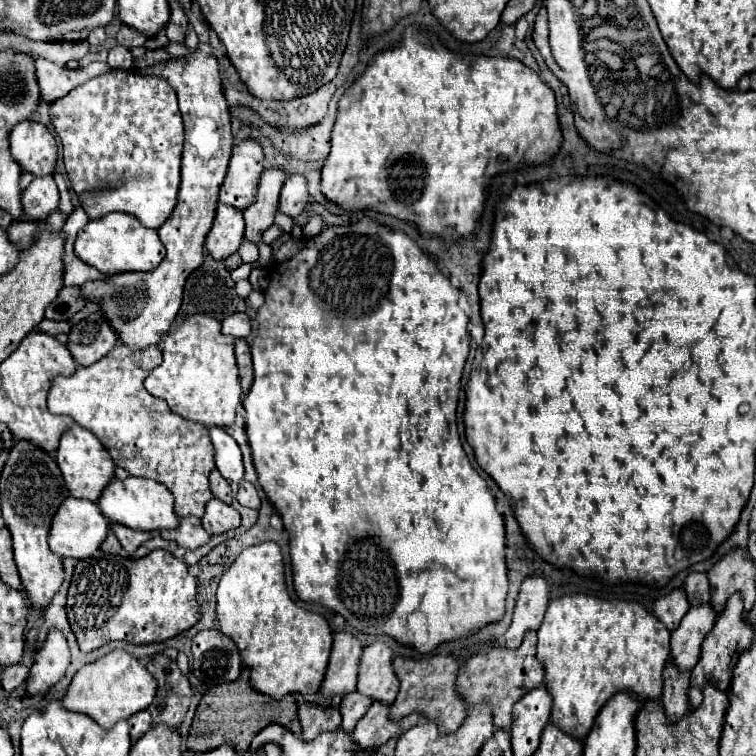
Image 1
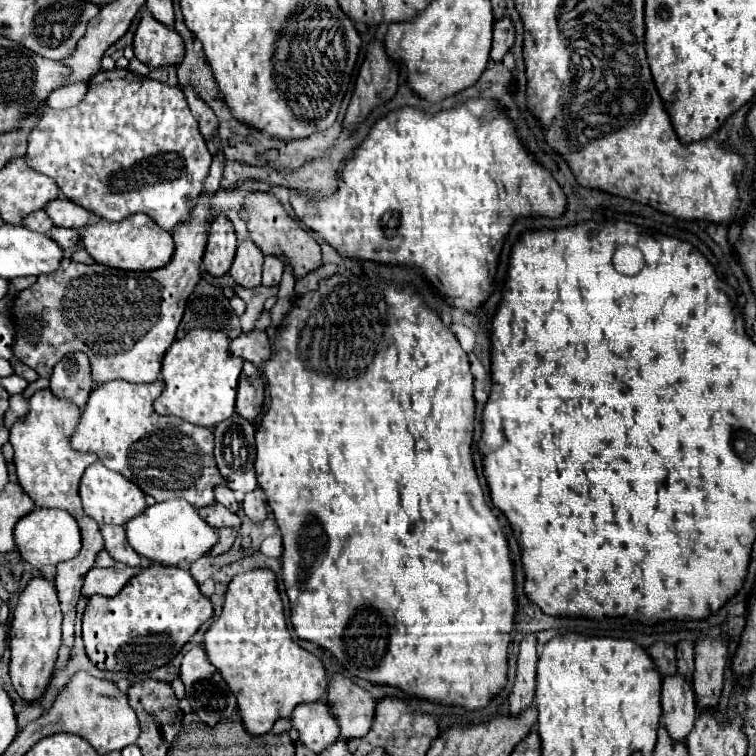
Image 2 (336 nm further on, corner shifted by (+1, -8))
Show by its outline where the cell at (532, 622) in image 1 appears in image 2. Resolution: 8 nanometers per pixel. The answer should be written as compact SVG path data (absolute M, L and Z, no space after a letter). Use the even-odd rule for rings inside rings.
M526 635L520 643L518 655L518 671L514 691L510 695L510 715L522 713L522 709L530 707L536 693L536 635Z

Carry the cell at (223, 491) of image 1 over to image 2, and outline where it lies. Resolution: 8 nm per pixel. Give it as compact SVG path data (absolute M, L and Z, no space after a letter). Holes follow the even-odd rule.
M218 485L216 489L214 489L214 497L216 497L216 501L220 503L220 505L224 505L224 507L228 507L230 511L238 511L238 501L236 501L236 495L234 495L234 491L230 489L230 487L226 487L226 485Z

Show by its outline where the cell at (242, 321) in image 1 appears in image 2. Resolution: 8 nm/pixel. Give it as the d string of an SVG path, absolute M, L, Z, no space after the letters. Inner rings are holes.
M252 331L252 333L244 333L238 339L234 339L230 343L230 355L240 357L244 361L254 363L256 367L262 365L264 361L270 359L272 349L270 349L270 341L268 335L264 331Z

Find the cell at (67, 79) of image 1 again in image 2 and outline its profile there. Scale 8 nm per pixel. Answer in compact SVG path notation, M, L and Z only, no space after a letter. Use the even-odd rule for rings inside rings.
M76 83L76 85L60 87L58 91L54 91L48 97L48 105L54 109L70 109L84 99L86 91L88 91L88 83Z

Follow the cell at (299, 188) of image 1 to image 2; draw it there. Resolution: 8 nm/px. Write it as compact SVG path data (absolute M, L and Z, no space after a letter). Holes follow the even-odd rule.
M266 257L264 259L264 271L262 271L262 285L264 287L278 287L284 273L284 265L278 257Z

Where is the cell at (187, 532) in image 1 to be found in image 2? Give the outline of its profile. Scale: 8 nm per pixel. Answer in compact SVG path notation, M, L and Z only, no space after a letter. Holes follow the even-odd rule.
M220 529L218 531L218 537L220 537L220 541L214 545L214 549L210 551L212 555L220 555L220 553L226 553L232 545L234 545L234 539L236 539L236 535L238 535L238 531L236 529Z

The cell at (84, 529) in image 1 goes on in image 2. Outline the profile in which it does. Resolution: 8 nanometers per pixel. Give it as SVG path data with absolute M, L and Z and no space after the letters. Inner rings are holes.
M36 507L34 511L28 513L28 517L18 521L18 525L14 527L14 537L16 537L14 541L16 541L16 547L22 559L36 569L42 569L46 565L58 565L60 561L72 559L80 551L78 523L68 511L60 511L60 509L38 509Z

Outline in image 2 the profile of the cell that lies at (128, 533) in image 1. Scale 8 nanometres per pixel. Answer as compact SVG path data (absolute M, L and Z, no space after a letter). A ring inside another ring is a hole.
M102 525L100 527L102 537L106 541L106 551L114 557L114 561L120 561L130 567L140 567L140 555L128 545L124 527L120 525Z

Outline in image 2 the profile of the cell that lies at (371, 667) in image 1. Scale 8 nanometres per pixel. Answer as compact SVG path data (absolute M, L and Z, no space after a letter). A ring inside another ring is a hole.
M336 673L328 685L324 701L340 723L340 739L348 741L364 737L364 733L370 731L376 703L366 689L358 687L348 677Z

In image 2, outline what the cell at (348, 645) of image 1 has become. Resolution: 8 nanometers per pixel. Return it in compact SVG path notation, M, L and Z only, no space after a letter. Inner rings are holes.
M324 701L298 705L290 719L300 741L312 749L312 753L322 753L322 749L330 747L338 739L338 721L330 715Z

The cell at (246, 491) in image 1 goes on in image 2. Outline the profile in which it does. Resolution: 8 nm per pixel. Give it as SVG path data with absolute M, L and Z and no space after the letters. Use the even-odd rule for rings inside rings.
M256 487L250 493L246 493L246 497L244 497L244 513L254 523L262 523L266 519L268 507L266 507L266 499L264 499L264 491L260 487Z

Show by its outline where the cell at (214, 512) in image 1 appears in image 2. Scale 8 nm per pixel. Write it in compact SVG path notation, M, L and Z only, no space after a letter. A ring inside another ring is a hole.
M218 503L202 507L198 513L214 529L220 529L220 527L240 527L240 523L242 523L236 513L232 513L230 509L226 509L224 505L218 505Z

